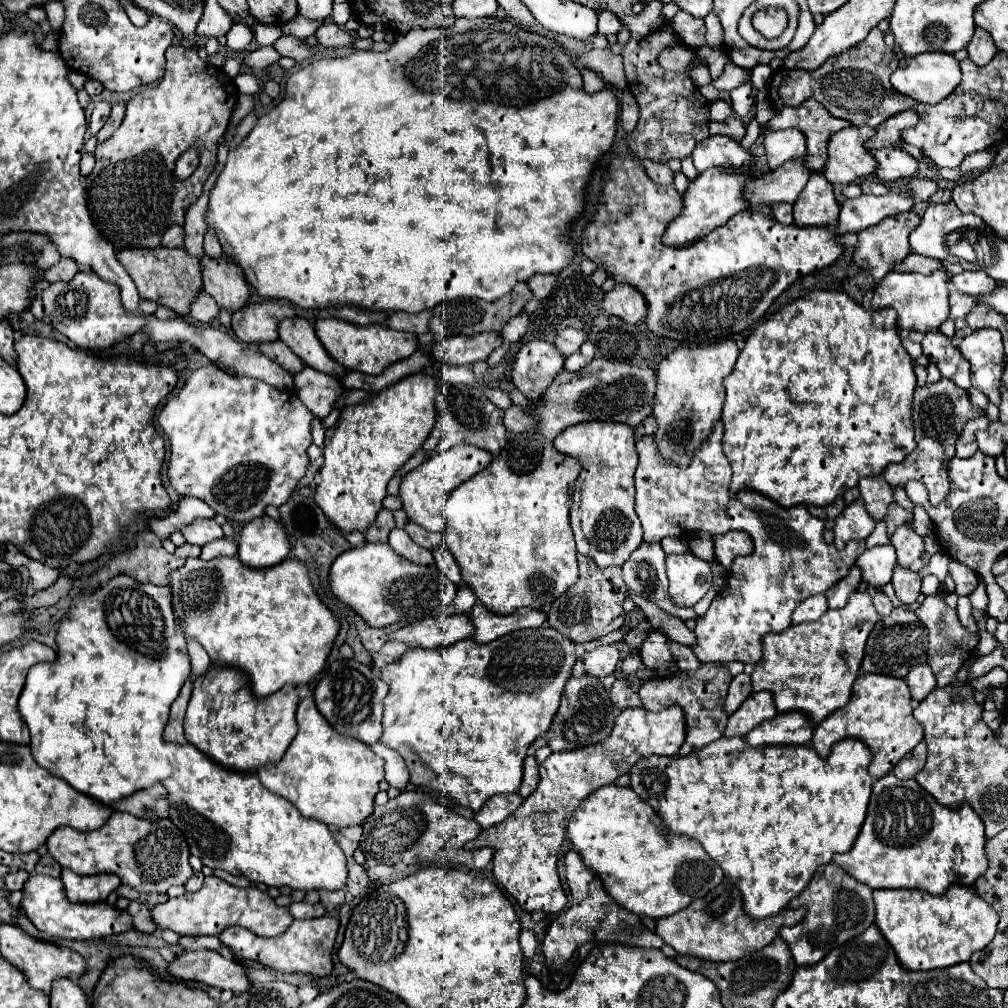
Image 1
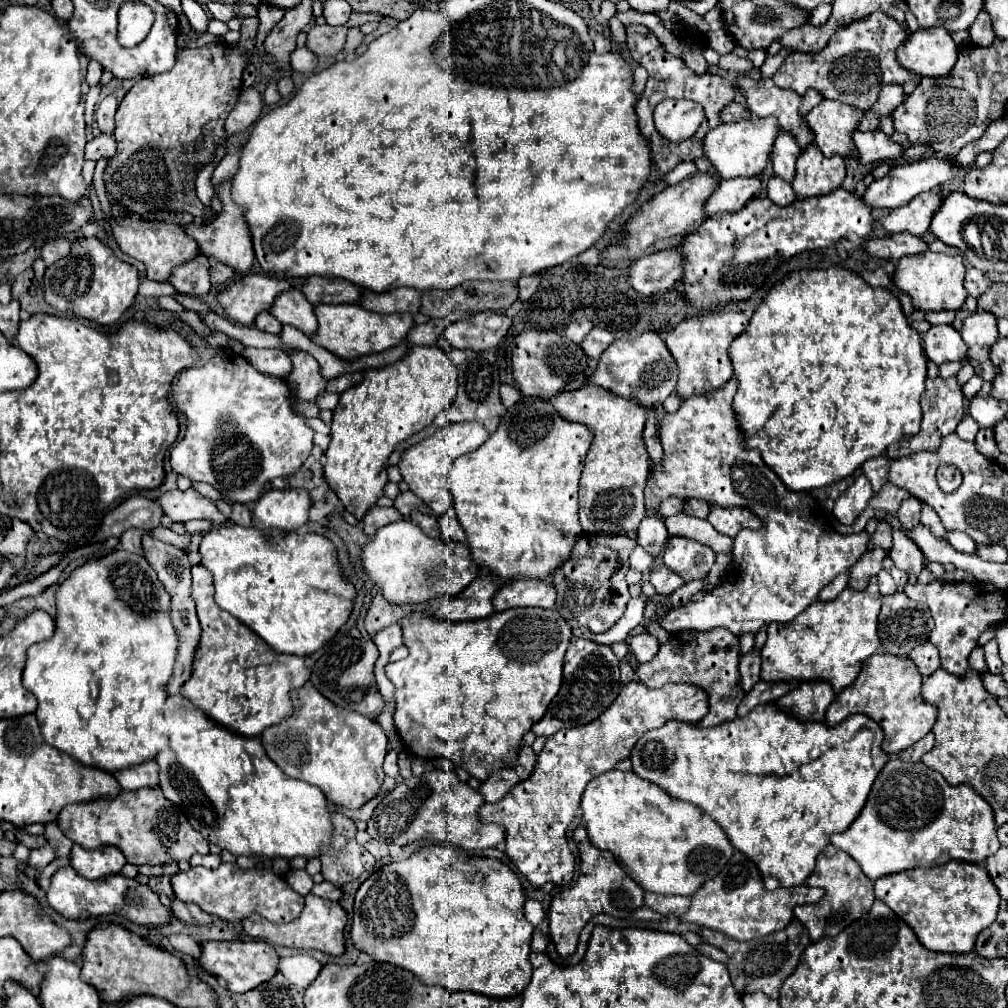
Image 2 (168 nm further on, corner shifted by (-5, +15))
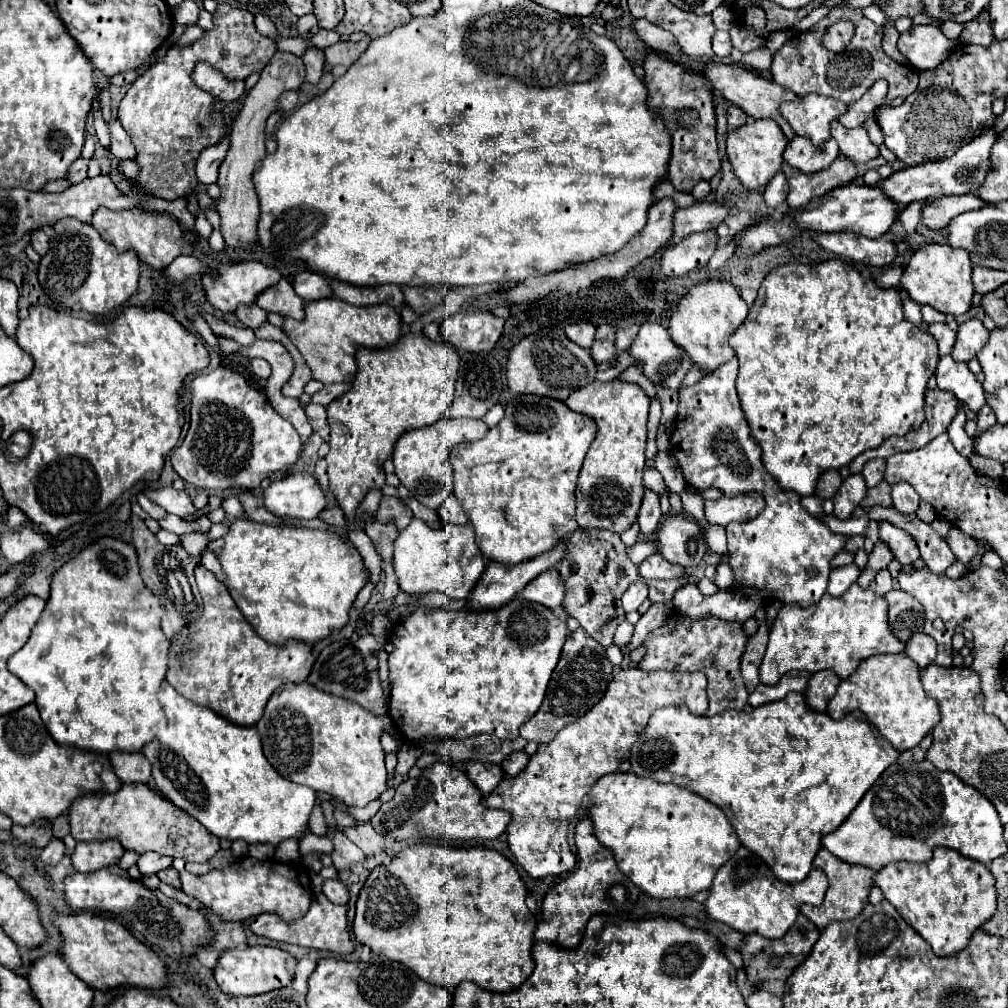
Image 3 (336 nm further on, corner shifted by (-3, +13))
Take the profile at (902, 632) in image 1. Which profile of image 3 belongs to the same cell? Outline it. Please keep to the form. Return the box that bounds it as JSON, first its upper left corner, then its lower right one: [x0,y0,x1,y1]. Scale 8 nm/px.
[885,590,925,642]

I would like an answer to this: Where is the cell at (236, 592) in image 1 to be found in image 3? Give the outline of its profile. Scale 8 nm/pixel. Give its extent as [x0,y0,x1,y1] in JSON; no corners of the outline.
[217,518,365,646]

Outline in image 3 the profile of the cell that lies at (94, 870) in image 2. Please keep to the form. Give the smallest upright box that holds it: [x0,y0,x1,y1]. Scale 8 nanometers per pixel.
[71,840,123,874]

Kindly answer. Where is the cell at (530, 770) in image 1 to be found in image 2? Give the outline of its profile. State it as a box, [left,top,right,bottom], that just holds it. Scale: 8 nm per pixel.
[515,746,535,780]

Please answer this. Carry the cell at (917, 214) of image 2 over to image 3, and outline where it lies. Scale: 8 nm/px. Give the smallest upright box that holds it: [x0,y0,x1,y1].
[923,194,983,230]

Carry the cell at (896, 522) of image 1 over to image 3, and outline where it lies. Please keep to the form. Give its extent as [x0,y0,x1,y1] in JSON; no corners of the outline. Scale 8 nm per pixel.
[861,480,891,506]

